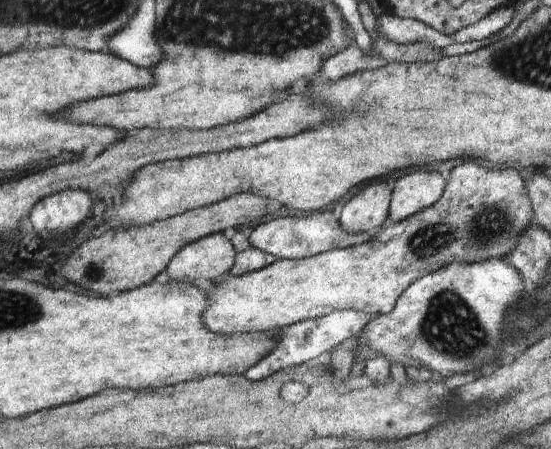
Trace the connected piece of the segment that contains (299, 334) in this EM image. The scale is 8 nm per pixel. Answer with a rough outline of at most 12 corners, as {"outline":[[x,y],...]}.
{"outline":[[336,310],[274,330],[278,347],[243,376],[257,382],[298,367],[345,339],[371,317]]}

